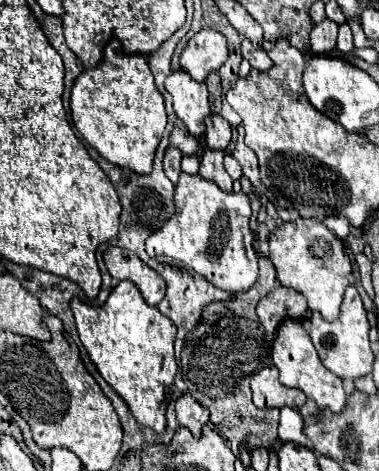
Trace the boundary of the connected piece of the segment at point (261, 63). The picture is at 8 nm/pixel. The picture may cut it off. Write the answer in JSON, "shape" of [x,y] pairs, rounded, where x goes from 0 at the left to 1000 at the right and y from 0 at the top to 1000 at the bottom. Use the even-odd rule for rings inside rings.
{"shape":[[[652,81],[636,89],[636,119],[662,136],[662,144],[689,149],[689,153],[715,144],[715,136],[720,136],[715,123],[704,119],[704,110],[694,102],[668,102]]]}

